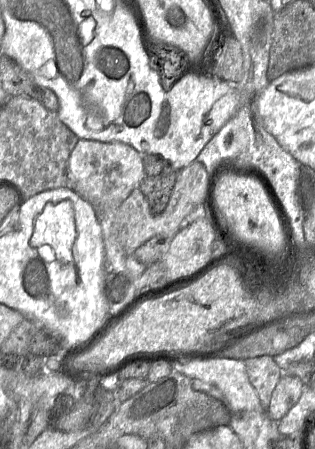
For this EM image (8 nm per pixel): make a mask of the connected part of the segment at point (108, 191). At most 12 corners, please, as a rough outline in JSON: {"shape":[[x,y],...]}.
{"shape":[[78,140],[67,187],[123,202],[146,177],[130,145]]}

